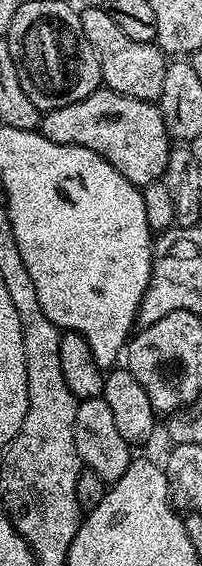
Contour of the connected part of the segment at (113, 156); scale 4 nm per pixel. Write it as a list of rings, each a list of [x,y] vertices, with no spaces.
[[[106,88],[94,90],[85,100],[77,100],[77,104],[46,111],[41,118],[41,132],[53,144],[69,144],[97,152],[125,180],[140,188],[164,177],[167,158],[173,149],[163,113],[155,102],[137,100]]]

